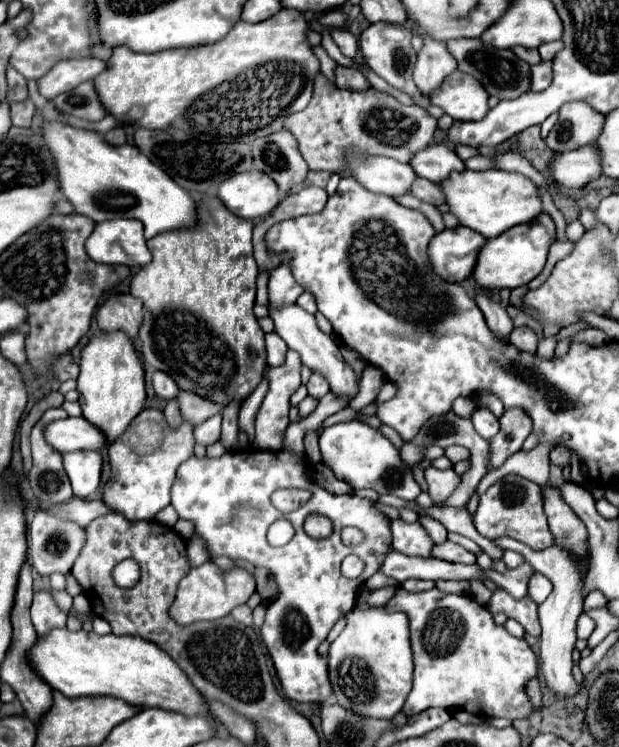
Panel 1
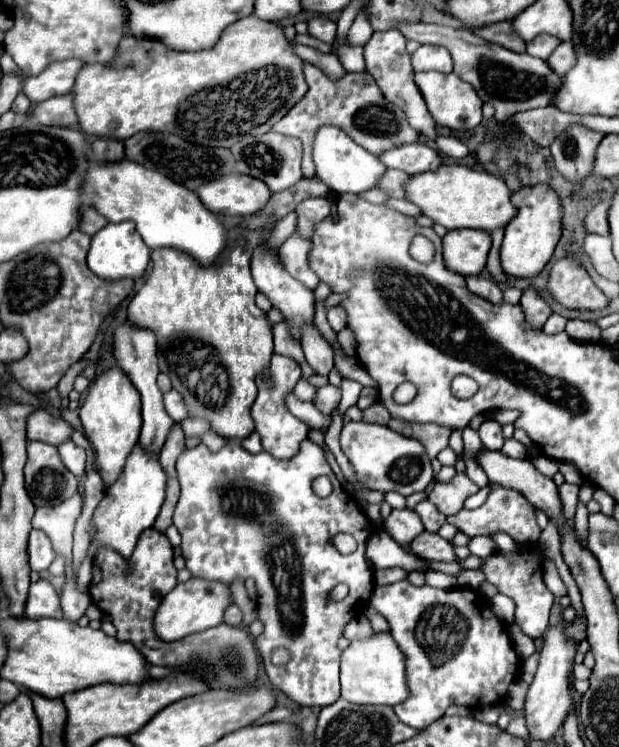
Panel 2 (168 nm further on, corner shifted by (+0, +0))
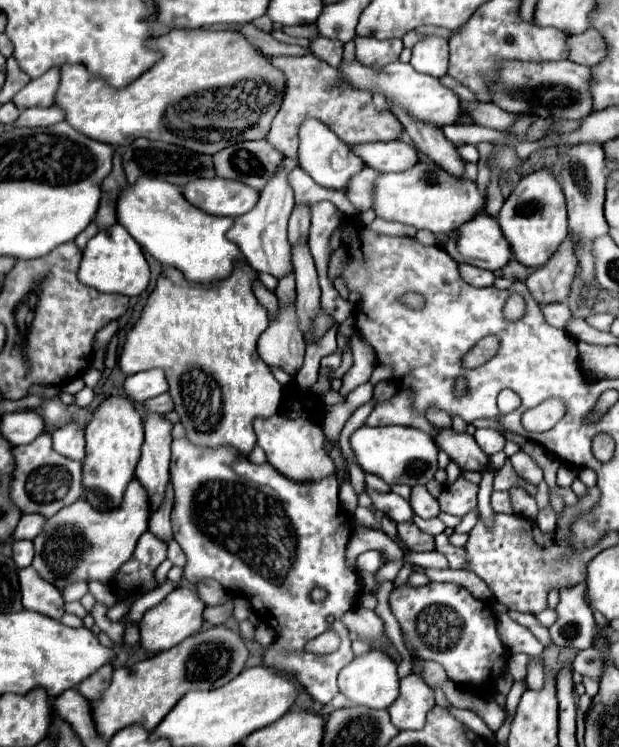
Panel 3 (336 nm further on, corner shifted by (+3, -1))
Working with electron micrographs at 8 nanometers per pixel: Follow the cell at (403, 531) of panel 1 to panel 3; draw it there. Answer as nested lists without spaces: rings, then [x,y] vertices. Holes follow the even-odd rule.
[[[366,486],[366,494],[372,498],[374,508],[380,510],[380,512],[386,512],[388,518],[392,518],[396,524],[412,520],[414,512],[412,512],[408,500],[404,500],[402,496],[398,496],[398,494],[394,494],[394,492],[380,494],[378,490],[372,490],[370,486]]]

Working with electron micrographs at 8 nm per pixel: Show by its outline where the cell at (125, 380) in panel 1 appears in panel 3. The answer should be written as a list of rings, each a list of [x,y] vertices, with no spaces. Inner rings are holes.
[[[124,396],[106,398],[86,426],[86,456],[82,460],[82,486],[84,486],[84,500],[88,500],[92,508],[112,510],[120,506],[130,480],[134,480],[134,470],[140,460],[142,442],[144,442],[144,424],[136,406]]]

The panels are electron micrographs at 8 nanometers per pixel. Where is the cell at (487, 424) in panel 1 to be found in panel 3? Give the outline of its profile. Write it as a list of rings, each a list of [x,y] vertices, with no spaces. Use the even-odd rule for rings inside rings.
[[[480,428],[480,430],[476,430],[474,438],[476,438],[478,446],[482,448],[482,452],[488,454],[488,456],[500,452],[504,448],[504,444],[506,444],[506,438],[498,430],[492,430],[492,428]]]

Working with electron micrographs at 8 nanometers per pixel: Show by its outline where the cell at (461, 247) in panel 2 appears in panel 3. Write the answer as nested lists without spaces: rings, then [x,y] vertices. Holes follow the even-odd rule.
[[[478,214],[474,220],[460,226],[446,244],[446,252],[456,262],[484,270],[500,270],[514,258],[512,246],[508,246],[500,224],[490,214]]]

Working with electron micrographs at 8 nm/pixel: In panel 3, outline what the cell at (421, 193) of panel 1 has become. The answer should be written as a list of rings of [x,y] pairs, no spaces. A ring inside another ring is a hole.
[[[364,166],[364,170],[360,170],[360,174],[356,174],[356,178],[352,178],[352,182],[348,182],[348,190],[346,196],[348,200],[356,206],[358,212],[364,212],[372,206],[372,186],[374,186],[374,180],[376,180],[378,172]]]

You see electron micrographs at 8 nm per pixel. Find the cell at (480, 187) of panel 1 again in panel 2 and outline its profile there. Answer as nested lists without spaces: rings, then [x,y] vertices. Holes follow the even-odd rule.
[[[441,165],[437,171],[427,171],[415,175],[407,185],[407,201],[423,209],[427,217],[445,229],[479,229],[495,231],[505,227],[517,213],[517,207],[511,203],[513,191],[505,185],[503,179],[487,173],[485,169],[471,169],[465,165]]]

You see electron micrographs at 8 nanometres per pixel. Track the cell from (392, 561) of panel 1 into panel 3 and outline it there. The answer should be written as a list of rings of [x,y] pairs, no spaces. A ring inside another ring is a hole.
[[[376,550],[360,554],[356,562],[358,562],[358,570],[366,570],[366,572],[378,572],[378,568],[382,566],[380,552],[376,552]]]

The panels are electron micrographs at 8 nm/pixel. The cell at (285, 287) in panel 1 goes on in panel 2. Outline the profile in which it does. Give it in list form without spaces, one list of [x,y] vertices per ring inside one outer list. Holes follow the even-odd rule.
[[[293,233],[279,249],[279,261],[283,267],[287,267],[287,273],[291,273],[291,277],[295,277],[297,281],[301,281],[307,287],[317,287],[319,279],[317,275],[309,269],[307,263],[307,253],[311,249],[311,241],[301,239],[297,233]]]

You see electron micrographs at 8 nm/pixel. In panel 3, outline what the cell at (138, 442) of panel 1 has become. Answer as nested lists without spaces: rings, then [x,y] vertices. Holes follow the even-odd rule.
[[[136,480],[128,484],[124,500],[116,510],[98,512],[86,500],[78,500],[46,520],[44,530],[34,538],[36,556],[32,568],[58,590],[78,580],[112,584],[120,566],[132,558],[138,538],[148,530],[148,518],[148,498]]]

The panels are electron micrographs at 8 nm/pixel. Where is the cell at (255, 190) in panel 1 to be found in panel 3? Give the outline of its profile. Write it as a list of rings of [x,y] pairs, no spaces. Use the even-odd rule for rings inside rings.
[[[196,178],[182,188],[192,206],[214,216],[242,216],[258,202],[258,192],[250,186],[224,178]]]

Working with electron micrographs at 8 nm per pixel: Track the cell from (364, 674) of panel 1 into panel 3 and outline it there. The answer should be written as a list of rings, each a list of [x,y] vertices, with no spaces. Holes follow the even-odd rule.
[[[370,650],[364,656],[356,656],[338,676],[340,692],[348,696],[354,704],[368,706],[368,708],[388,708],[398,698],[398,674],[396,674],[396,662],[378,652]]]

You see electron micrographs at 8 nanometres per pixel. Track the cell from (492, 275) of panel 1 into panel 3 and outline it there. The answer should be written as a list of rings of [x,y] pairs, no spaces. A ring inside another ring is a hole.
[[[536,170],[524,176],[508,200],[504,202],[498,222],[506,240],[514,248],[514,256],[524,266],[542,266],[556,252],[556,248],[568,236],[568,218],[564,192],[558,178],[550,170]]]

